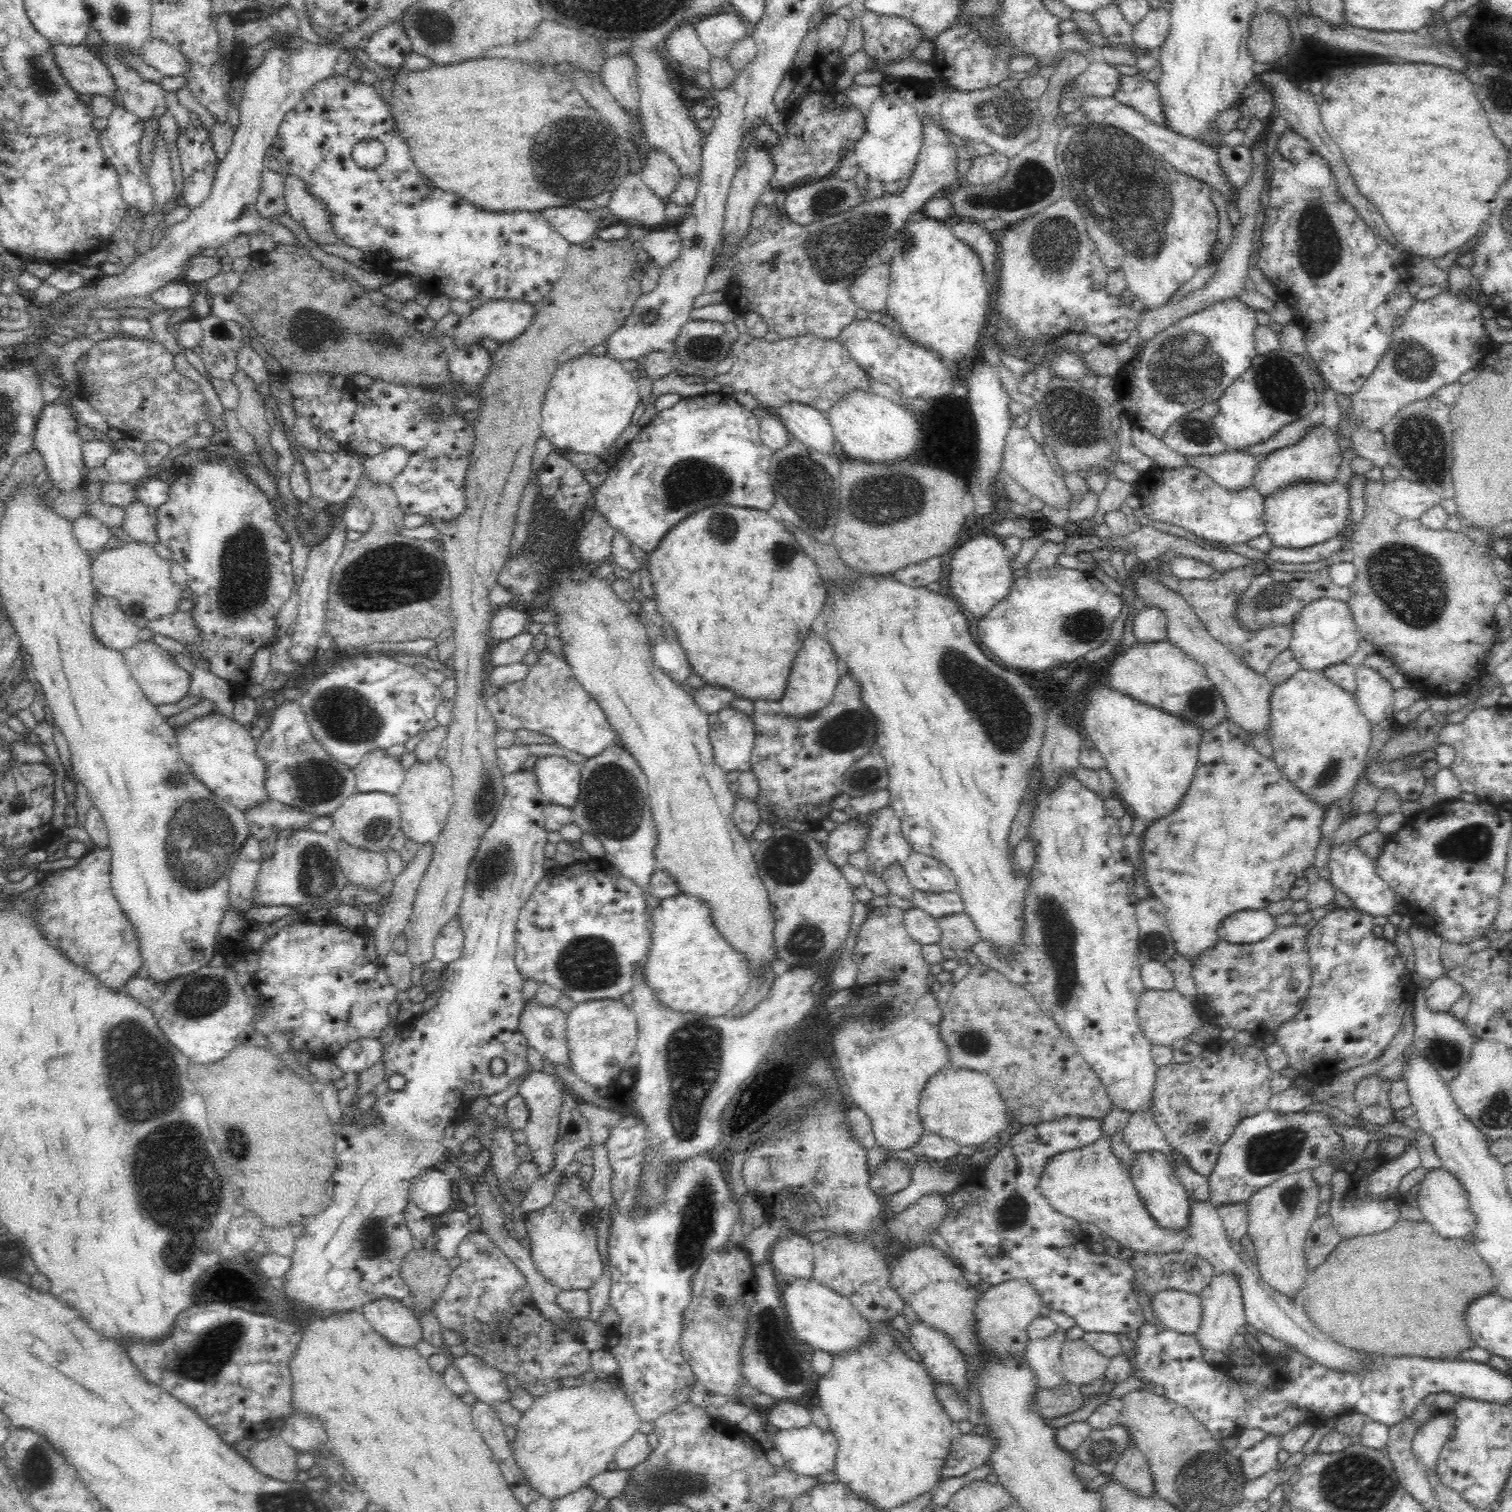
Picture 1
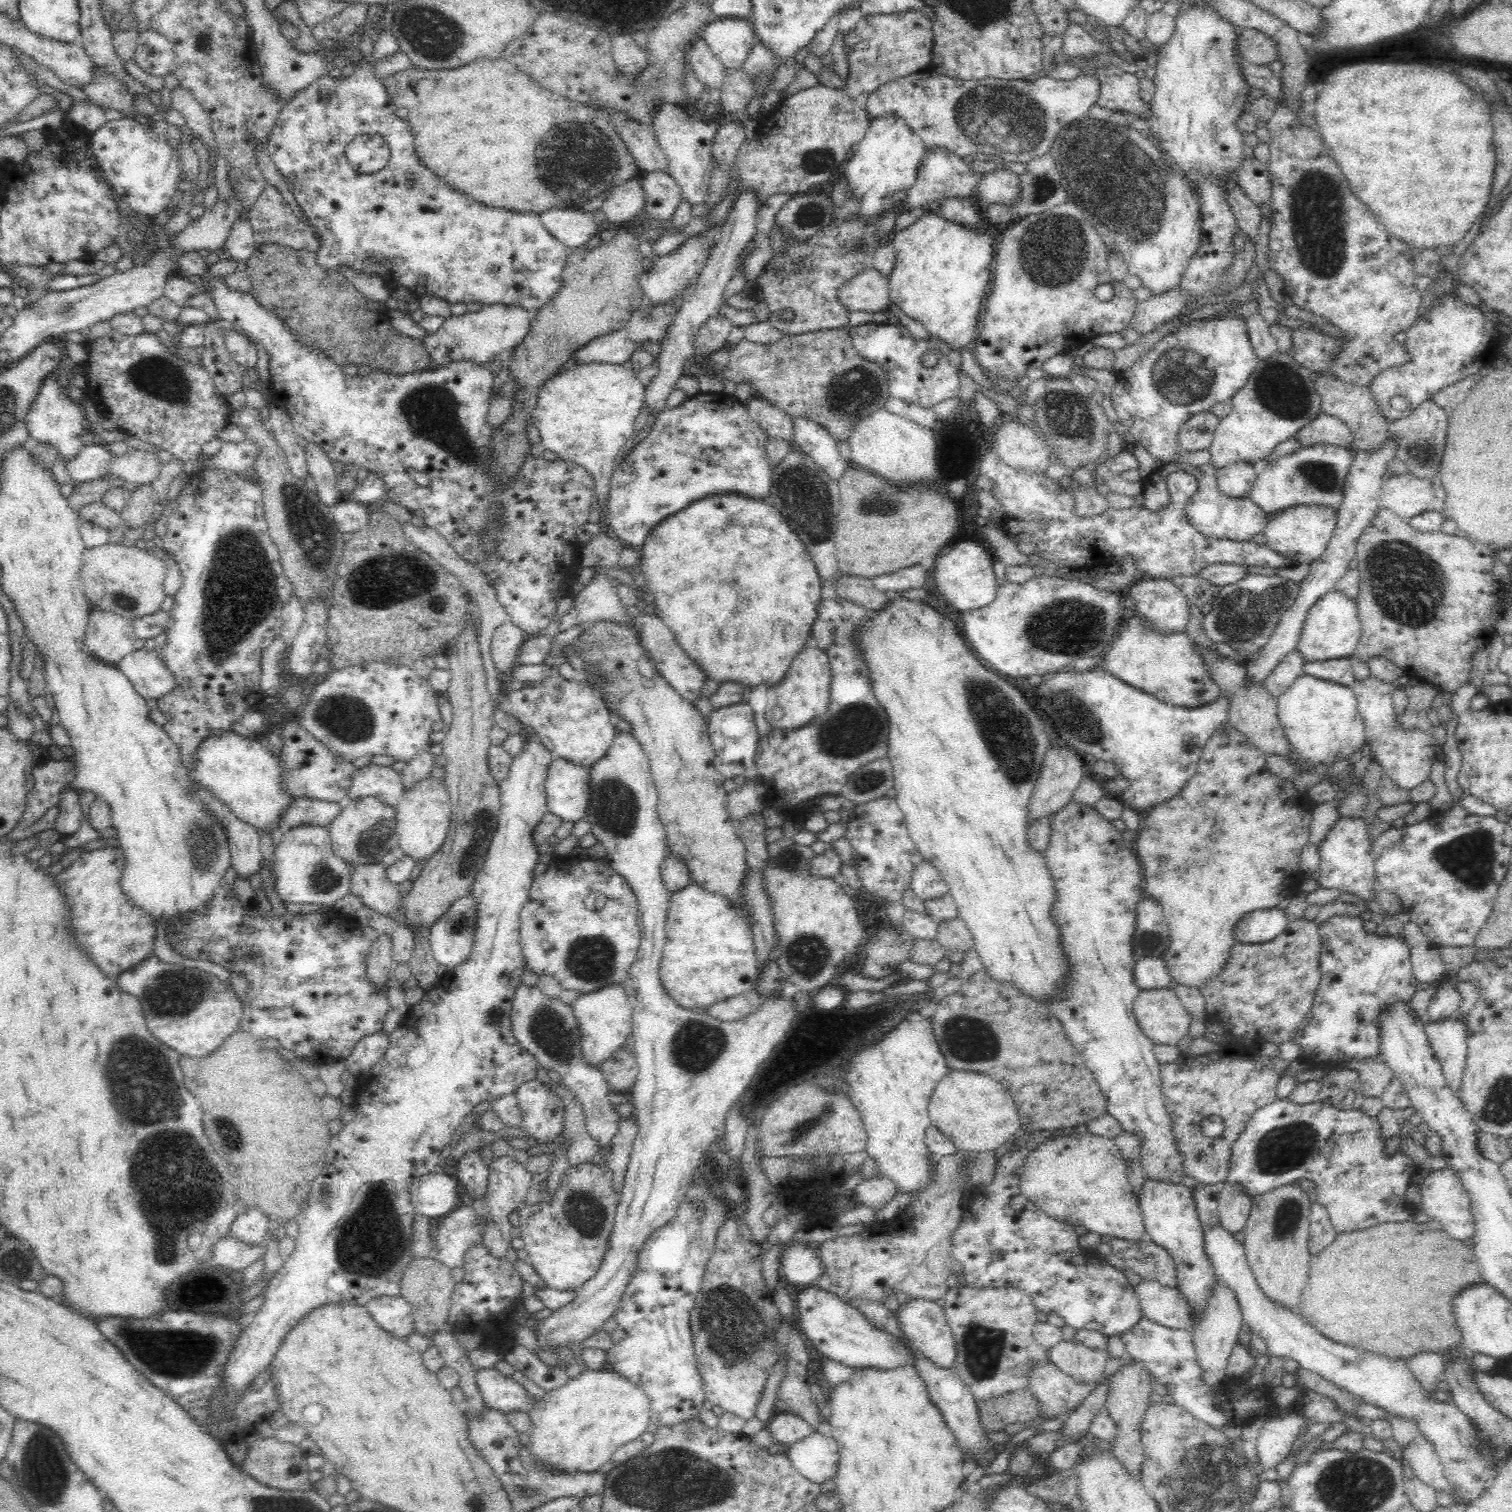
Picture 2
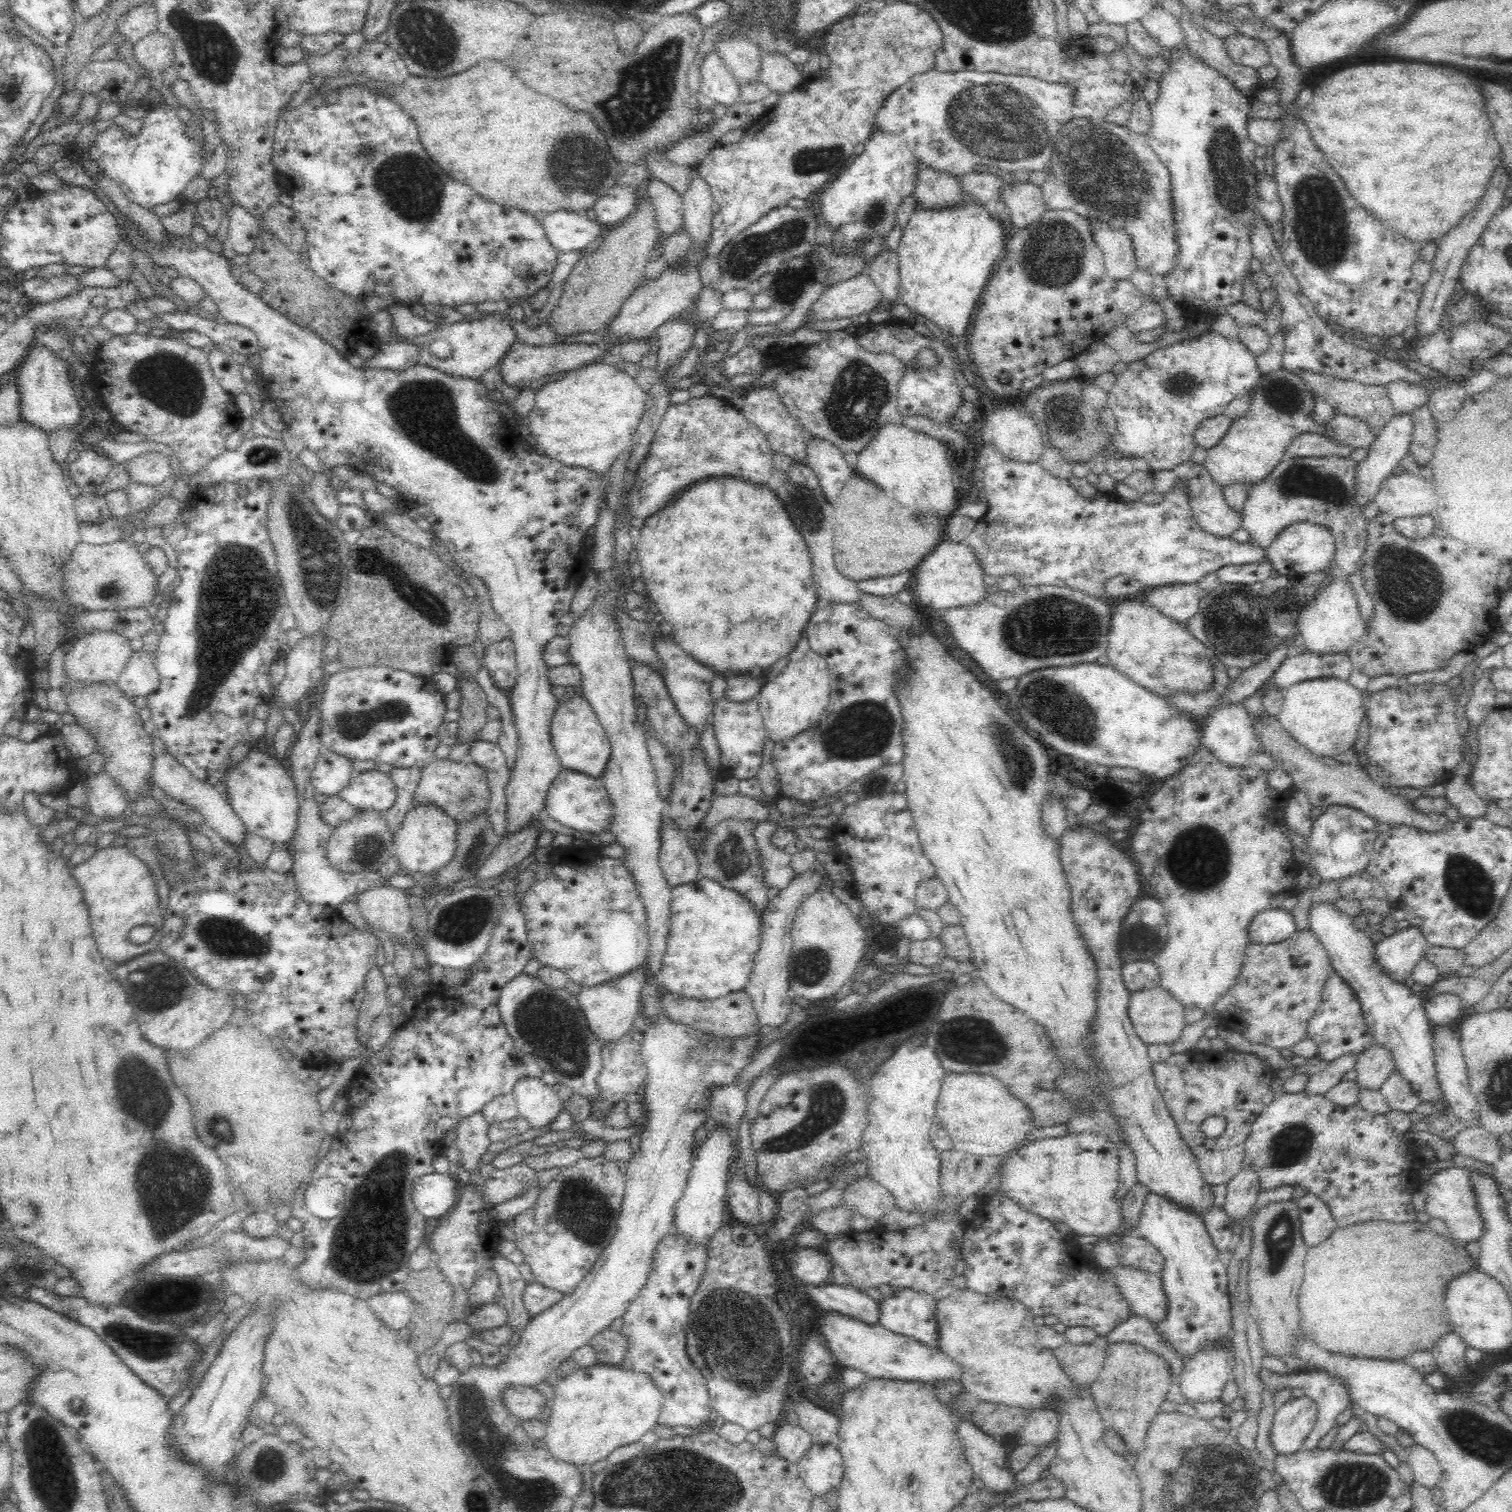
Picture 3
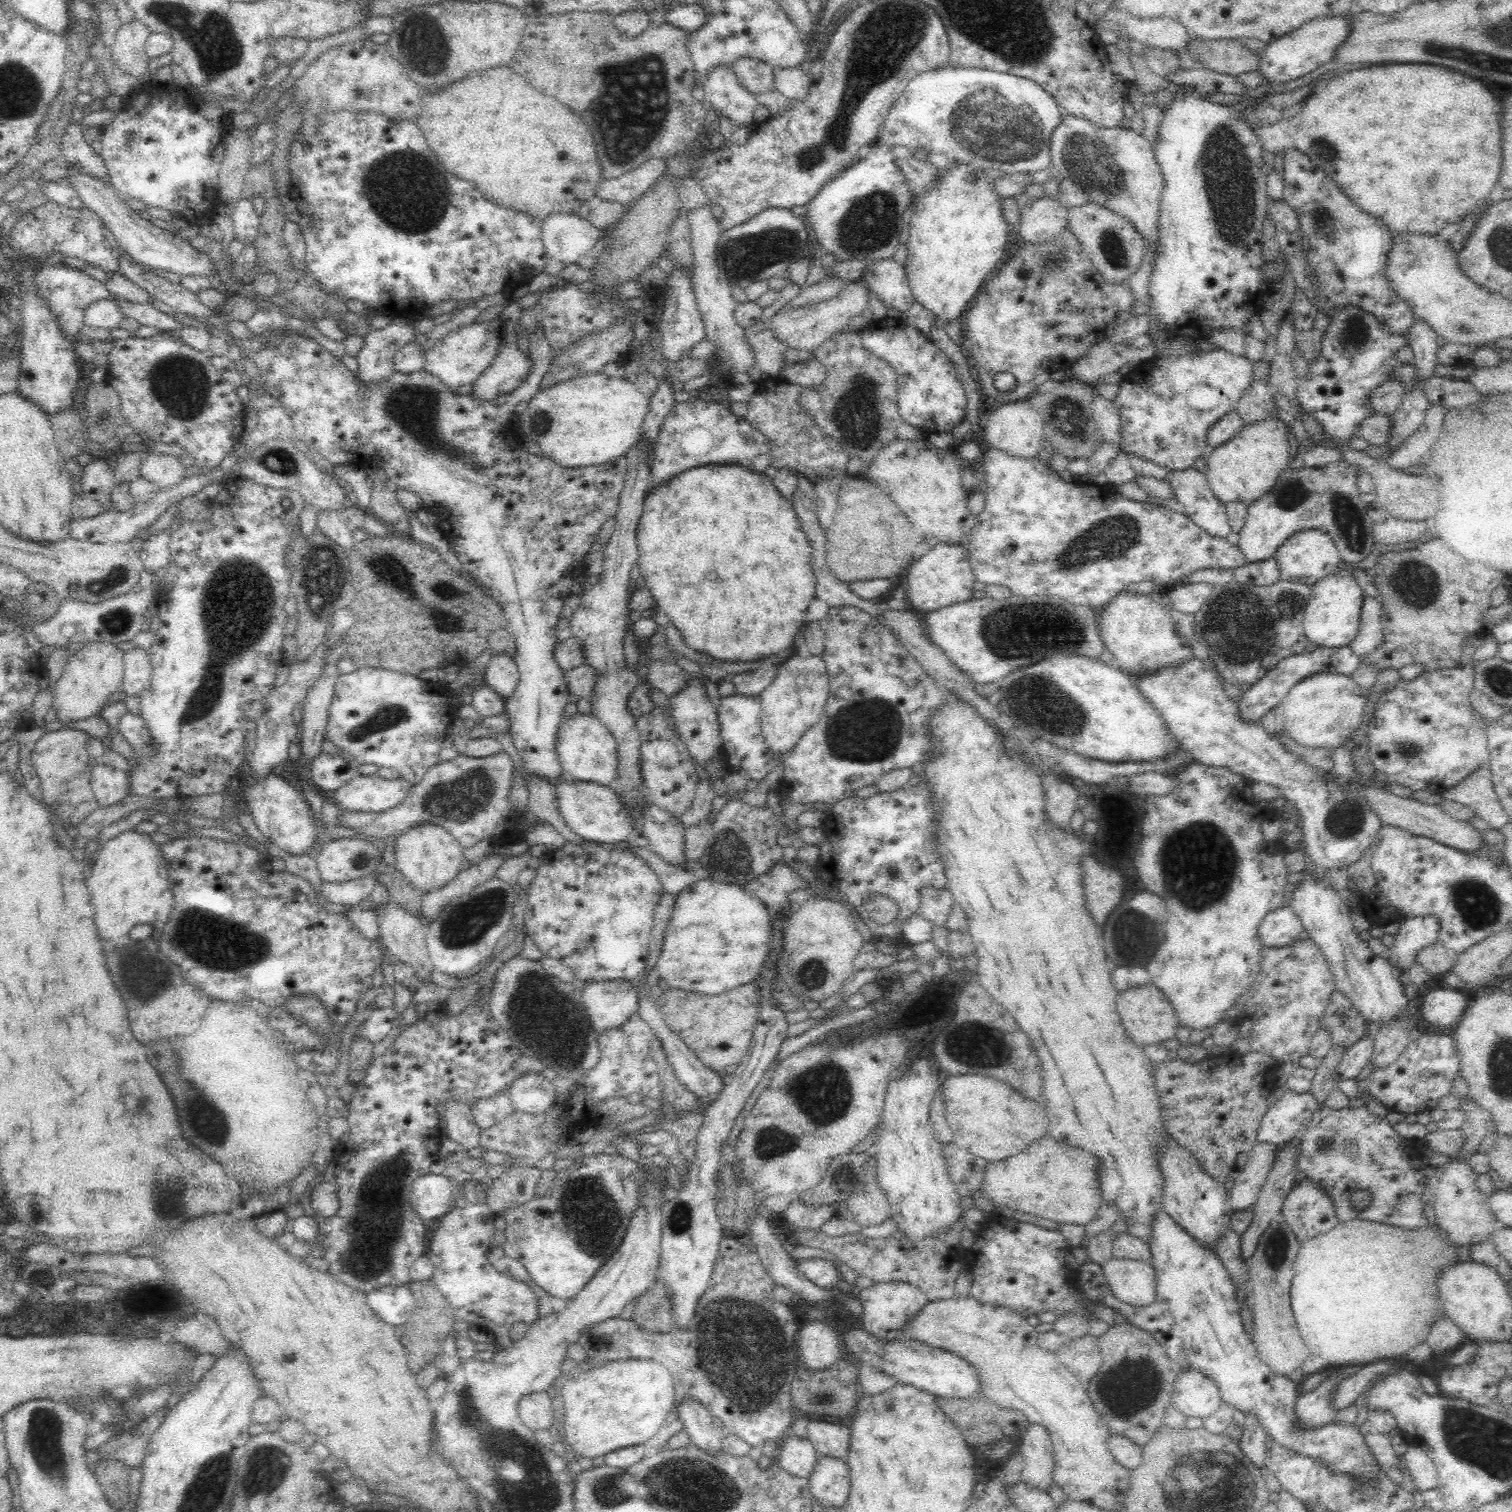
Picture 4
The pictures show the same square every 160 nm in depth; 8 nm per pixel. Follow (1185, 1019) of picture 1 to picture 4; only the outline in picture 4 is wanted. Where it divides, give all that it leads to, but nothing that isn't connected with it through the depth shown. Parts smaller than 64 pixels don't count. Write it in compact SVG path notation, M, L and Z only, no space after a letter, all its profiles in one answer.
M1150 982L1120 992L1117 996L1117 1012L1130 1038L1144 1045L1160 1044L1163 1040L1174 1037L1179 1028L1174 1007L1168 1002L1166 995Z

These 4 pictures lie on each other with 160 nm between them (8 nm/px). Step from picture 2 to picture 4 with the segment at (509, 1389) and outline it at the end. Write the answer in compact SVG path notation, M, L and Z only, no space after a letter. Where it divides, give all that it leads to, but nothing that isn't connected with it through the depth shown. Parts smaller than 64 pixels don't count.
M547 1391L524 1395L518 1405L518 1414L524 1426L530 1430L549 1430L554 1428L554 1409Z

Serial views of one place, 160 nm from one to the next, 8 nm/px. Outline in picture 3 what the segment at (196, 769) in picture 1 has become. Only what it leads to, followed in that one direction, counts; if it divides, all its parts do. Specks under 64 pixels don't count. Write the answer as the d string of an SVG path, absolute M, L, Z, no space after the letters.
M251 746L249 754L236 768L227 768L223 779L228 786L230 806L242 820L248 833L277 844L290 844L298 828L299 800L289 770L281 765L281 760Z

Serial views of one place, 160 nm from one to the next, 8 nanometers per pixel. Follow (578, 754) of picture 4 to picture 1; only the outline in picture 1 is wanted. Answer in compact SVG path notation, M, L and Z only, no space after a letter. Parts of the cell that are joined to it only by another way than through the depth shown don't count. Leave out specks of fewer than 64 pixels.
M544 649L524 680L505 684L496 694L486 696L497 728L514 731L524 728L552 738L554 744L587 759L614 743L617 732L611 727L602 707L577 681L570 665Z

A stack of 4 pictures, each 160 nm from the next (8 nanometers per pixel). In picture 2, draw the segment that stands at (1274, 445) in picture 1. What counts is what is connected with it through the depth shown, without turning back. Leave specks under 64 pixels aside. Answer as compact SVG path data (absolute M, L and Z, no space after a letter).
M1325 413L1302 427L1294 437L1306 447L1330 444L1348 449L1352 447L1354 440L1349 427L1340 418Z

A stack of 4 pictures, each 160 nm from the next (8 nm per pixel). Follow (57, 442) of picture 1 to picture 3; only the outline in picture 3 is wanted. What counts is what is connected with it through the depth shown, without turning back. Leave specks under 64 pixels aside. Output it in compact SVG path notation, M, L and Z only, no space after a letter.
M36 340L31 344L22 362L13 372L19 391L21 418L28 423L46 432L54 432L58 428L79 430L80 415L82 410L78 405L72 382L68 377L70 364L48 347Z

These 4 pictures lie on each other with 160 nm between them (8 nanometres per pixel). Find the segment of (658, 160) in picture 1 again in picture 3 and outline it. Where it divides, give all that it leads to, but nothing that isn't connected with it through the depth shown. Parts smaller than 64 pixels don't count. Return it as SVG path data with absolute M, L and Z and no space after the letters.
M651 178L641 193L651 200L656 211L656 224L663 236L673 235L684 229L684 203L676 189Z

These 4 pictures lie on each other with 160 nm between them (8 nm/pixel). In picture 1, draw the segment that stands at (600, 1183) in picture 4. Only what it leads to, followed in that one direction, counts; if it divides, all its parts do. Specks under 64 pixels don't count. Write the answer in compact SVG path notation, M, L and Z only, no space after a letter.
M565 1173L557 1184L554 1200L534 1212L525 1214L526 1243L533 1263L542 1276L563 1290L589 1289L602 1276L598 1246L599 1208L589 1189L577 1173Z

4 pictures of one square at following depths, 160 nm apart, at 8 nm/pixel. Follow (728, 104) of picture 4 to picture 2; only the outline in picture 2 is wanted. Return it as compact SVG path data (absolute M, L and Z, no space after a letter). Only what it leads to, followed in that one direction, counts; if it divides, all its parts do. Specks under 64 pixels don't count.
M696 39L687 52L687 63L707 90L721 90L725 79L725 66L716 58L705 40Z

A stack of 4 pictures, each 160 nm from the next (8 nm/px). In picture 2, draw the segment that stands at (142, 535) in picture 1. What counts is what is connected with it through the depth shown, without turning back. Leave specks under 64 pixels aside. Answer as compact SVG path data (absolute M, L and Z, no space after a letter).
M152 484L140 485L131 492L126 508L121 512L121 518L130 527L140 526L150 520L157 503Z

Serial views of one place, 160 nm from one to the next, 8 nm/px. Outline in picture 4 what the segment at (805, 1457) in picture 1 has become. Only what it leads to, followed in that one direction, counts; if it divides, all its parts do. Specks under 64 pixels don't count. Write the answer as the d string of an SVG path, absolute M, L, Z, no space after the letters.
M819 1457L809 1479L813 1497L824 1507L843 1508L848 1500L851 1474L846 1461Z

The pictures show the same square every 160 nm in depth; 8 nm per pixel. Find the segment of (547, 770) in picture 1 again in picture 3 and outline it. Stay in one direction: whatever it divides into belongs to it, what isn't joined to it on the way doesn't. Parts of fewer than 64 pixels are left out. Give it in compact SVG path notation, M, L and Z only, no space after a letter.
M562 769L550 785L544 814L580 833L606 833L612 823L613 804L601 777L594 778L574 770Z

